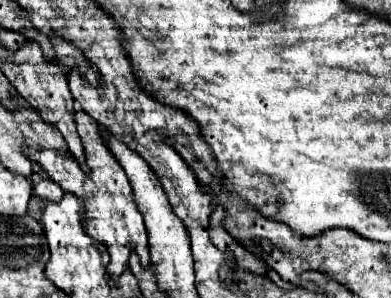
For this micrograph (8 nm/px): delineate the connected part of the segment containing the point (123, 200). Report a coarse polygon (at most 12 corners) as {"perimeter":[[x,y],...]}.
{"perimeter":[[81,112],[89,172],[59,150],[23,152],[85,206],[107,270],[125,270],[131,250],[149,264],[143,216],[129,180]]}

